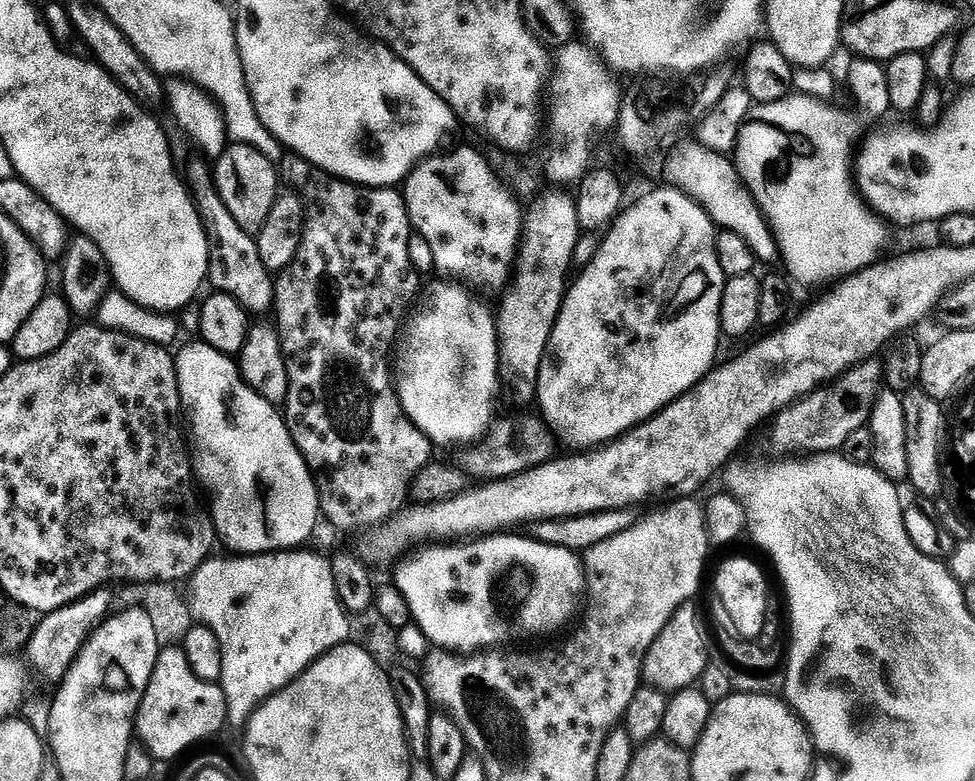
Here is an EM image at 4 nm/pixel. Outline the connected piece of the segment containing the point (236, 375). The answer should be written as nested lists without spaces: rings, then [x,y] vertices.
[[[195,342],[195,343],[196,344],[192,345],[189,348],[188,352],[182,352],[180,354],[178,352],[175,355],[174,359],[176,362],[176,377],[178,378],[178,390],[180,391],[180,406],[181,406],[183,415],[186,417],[187,423],[188,423],[188,420],[190,423],[192,423],[192,436],[193,437],[191,436],[191,439],[194,441],[194,472],[195,472],[195,475],[198,477],[199,483],[202,485],[202,488],[203,488],[202,483],[204,483],[205,490],[208,491],[210,495],[212,495],[212,504],[210,503],[210,515],[212,517],[213,524],[216,525],[216,530],[217,530],[219,539],[223,541],[223,543],[225,540],[225,542],[228,543],[230,547],[232,547],[229,549],[231,549],[231,551],[236,554],[259,554],[261,552],[286,552],[289,550],[303,549],[305,545],[307,545],[304,543],[306,543],[307,540],[310,539],[311,536],[315,534],[316,523],[318,522],[321,523],[321,520],[322,520],[322,513],[320,510],[320,494],[316,490],[316,482],[313,477],[313,473],[311,472],[311,470],[309,470],[307,463],[304,460],[304,456],[302,455],[302,453],[300,453],[297,450],[295,443],[293,442],[291,438],[291,432],[287,428],[287,423],[283,418],[281,409],[277,407],[277,405],[271,404],[270,402],[266,402],[266,398],[262,398],[258,393],[256,393],[248,385],[248,383],[246,383],[245,380],[241,378],[240,365],[239,363],[237,363],[235,359],[233,359],[233,357],[228,356],[227,354],[225,354],[225,352],[219,352],[218,350],[214,350],[213,348],[211,348],[210,345],[206,343],[203,343],[203,342]]]

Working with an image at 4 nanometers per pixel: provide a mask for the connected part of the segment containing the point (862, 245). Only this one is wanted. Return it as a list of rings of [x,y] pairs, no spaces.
[[[789,94],[776,103],[753,107],[750,119],[742,126],[734,153],[734,163],[744,185],[764,211],[776,236],[782,264],[788,267],[787,275],[800,284],[820,284],[834,274],[847,278],[863,268],[871,268],[881,259],[880,251],[890,229],[857,194],[850,177],[850,159],[857,147],[856,135],[860,128],[850,113],[830,107],[801,94]]]

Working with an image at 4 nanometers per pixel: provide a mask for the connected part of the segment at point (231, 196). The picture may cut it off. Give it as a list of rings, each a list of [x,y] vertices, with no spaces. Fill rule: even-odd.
[[[238,143],[225,147],[215,164],[214,187],[216,193],[222,198],[226,210],[230,210],[230,214],[234,214],[234,222],[238,222],[238,226],[242,226],[242,230],[253,234],[259,232],[266,222],[266,218],[270,218],[270,210],[278,195],[278,187],[276,188],[277,165],[268,160],[256,148]]]

